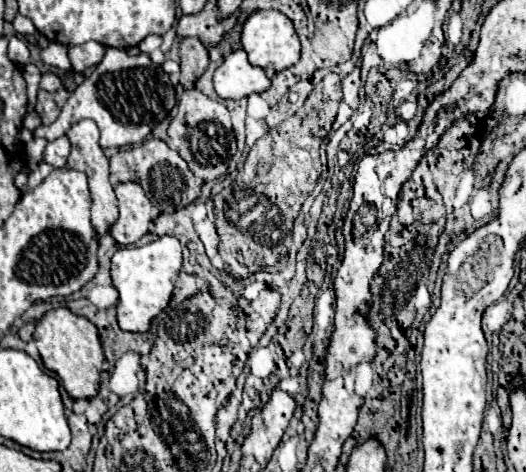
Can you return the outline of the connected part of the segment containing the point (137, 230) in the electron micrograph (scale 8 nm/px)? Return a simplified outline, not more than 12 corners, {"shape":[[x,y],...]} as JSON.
{"shape":[[138,182],[114,186],[118,220],[110,236],[138,242],[150,228],[152,204]]}

